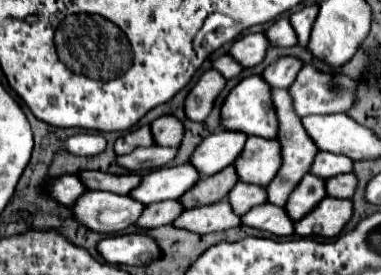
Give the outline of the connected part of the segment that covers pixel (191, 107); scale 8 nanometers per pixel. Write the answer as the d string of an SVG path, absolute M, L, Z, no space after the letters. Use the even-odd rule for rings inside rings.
M216 69L206 71L186 97L186 117L192 121L204 121L224 87L226 79L222 77L222 73L218 73Z

